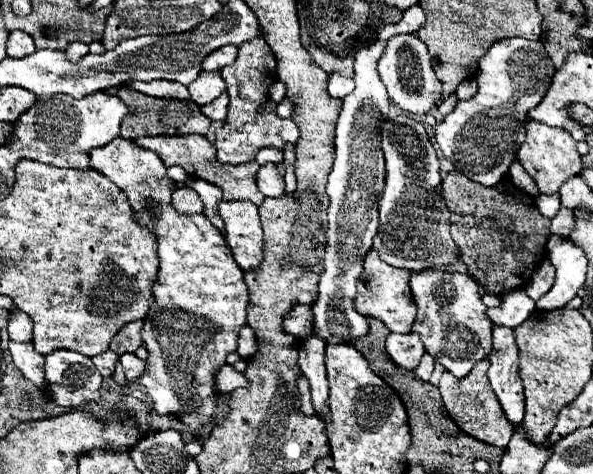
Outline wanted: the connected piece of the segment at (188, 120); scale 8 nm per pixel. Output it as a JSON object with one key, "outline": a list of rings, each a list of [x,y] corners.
{"outline":[[[113,87],[113,91],[107,91],[107,93],[121,97],[131,109],[131,115],[125,117],[125,121],[121,123],[121,137],[123,139],[135,139],[141,135],[189,135],[189,133],[205,135],[211,127],[211,119],[201,115],[201,109],[193,101],[149,97],[139,91],[133,91],[129,87]]]}

